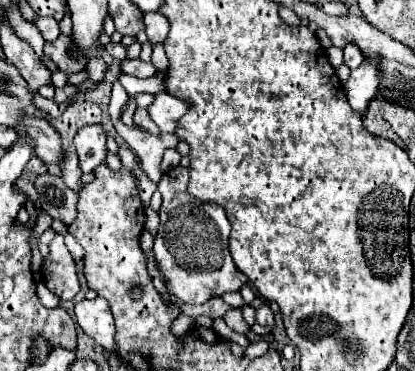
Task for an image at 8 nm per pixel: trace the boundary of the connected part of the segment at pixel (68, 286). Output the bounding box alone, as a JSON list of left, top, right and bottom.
[42,233,80,301]

